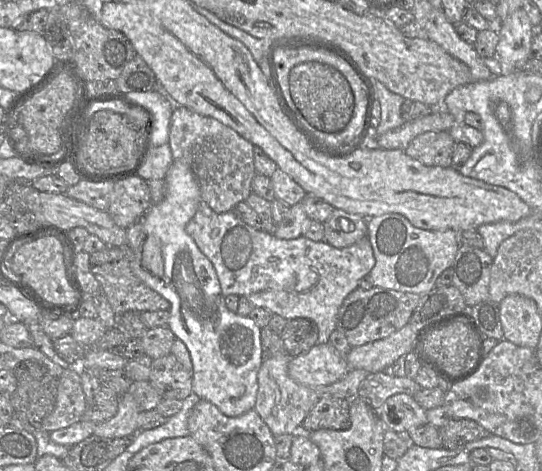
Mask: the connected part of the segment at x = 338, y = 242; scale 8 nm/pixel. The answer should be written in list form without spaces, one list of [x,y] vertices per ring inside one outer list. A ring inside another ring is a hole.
[[[334,208],[323,223],[324,241],[335,248],[349,247],[368,236],[366,218]]]

